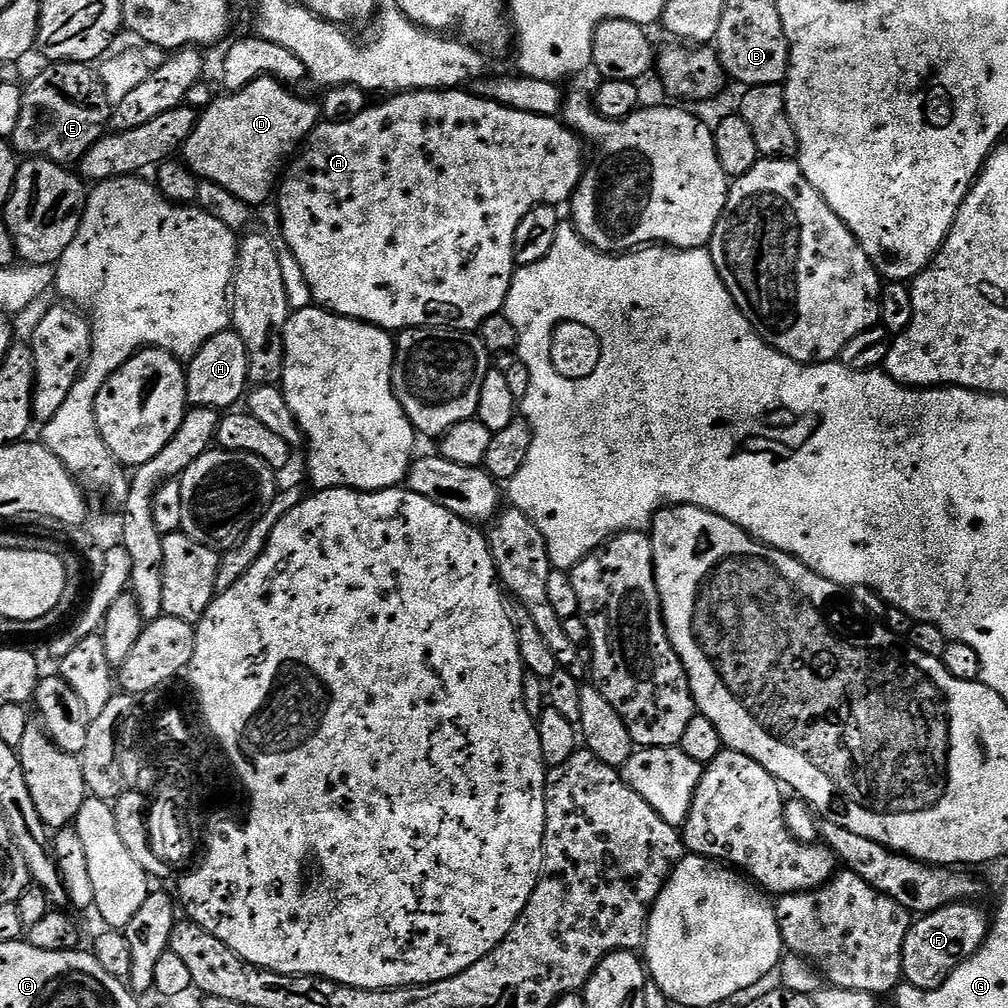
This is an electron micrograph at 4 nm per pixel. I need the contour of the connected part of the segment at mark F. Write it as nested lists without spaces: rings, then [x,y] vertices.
[[[961,902],[958,904],[947,904],[938,910],[921,915],[913,923],[912,929],[906,934],[906,942],[902,950],[903,979],[929,992],[931,988],[941,988],[946,978],[958,965],[966,962],[972,955],[984,945],[984,940],[990,931],[990,916],[979,908],[976,902]]]

